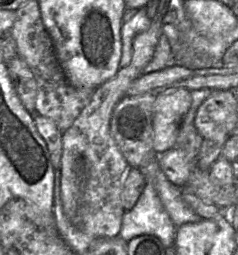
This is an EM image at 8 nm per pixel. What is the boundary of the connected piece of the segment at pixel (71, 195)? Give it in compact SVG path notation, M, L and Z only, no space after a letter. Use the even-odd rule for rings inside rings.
M154 18L151 20L151 26L148 30L135 36L130 64L120 68L113 77L94 90L87 105L82 109L73 124L62 134L62 168L60 172L62 175L61 203L63 211L74 228L93 238L113 238L119 236L125 213L122 202L124 179L130 166L111 135L111 113L117 102L125 95L130 84L143 73L144 67L152 59L159 39L163 35L162 25L163 18Z

